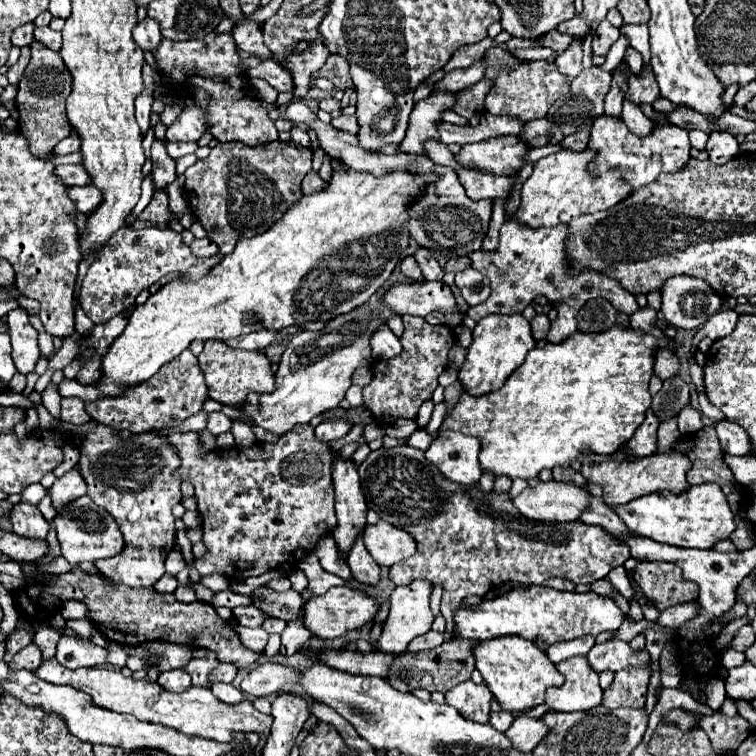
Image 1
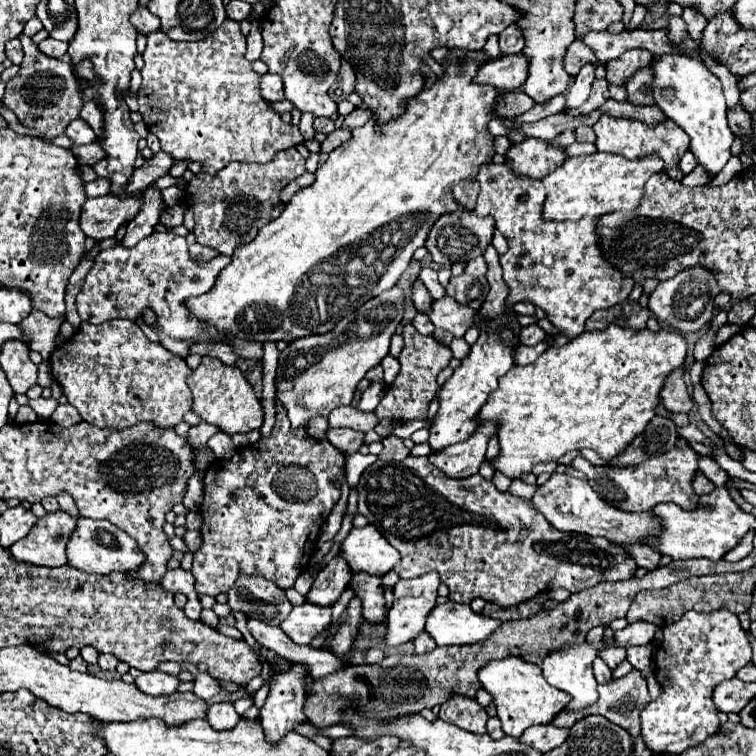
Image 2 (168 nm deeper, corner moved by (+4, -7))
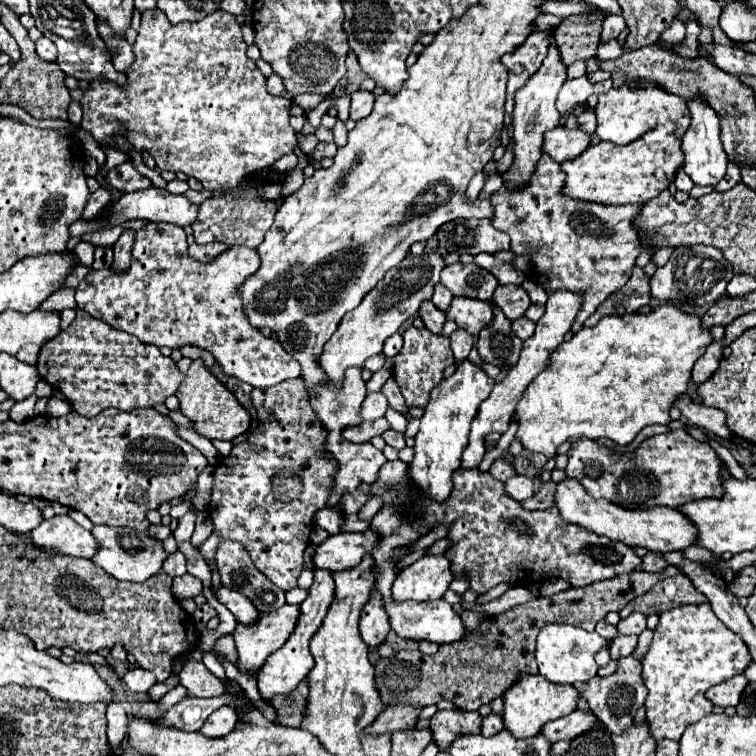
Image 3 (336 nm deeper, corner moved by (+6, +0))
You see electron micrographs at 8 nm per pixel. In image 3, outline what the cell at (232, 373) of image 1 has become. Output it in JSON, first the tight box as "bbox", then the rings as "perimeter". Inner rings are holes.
{"bbox":[177,359,251,439],"perimeter":[[[195,359],[185,375],[185,381],[177,389],[179,407],[185,417],[195,423],[195,431],[207,439],[235,439],[237,435],[245,433],[251,425],[249,411],[237,401],[237,397],[205,367],[203,361]]]}

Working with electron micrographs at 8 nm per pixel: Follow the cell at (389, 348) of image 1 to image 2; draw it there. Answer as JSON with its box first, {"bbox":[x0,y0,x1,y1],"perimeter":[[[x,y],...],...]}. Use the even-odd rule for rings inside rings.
{"bbox":[381,356,399,386],"perimeter":[[[387,356],[387,358],[383,358],[381,366],[383,366],[383,370],[385,370],[385,378],[383,378],[383,380],[387,382],[387,386],[393,386],[395,376],[399,374],[399,362],[393,360],[393,356]]]}

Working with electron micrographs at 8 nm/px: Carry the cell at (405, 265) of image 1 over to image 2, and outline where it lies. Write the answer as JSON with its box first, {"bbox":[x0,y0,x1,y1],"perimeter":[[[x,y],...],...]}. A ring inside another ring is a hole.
{"bbox":[413,280,433,314],"perimeter":[[[415,280],[415,284],[413,284],[413,302],[415,302],[417,312],[421,312],[421,314],[427,314],[427,312],[431,310],[433,298],[431,298],[431,294],[427,292],[427,288],[423,286],[421,280]]]}

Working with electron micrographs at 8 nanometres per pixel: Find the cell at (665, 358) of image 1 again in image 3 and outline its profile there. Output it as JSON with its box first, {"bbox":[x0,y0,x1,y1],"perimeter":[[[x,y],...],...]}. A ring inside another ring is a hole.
{"bbox":[673,393,733,441],"perimeter":[[[687,393],[679,395],[673,405],[681,411],[683,417],[689,419],[691,425],[703,427],[703,429],[707,429],[707,431],[711,431],[711,433],[715,433],[715,435],[719,435],[719,437],[723,437],[727,441],[733,437],[731,431],[725,425],[723,411],[707,407],[707,405],[697,405],[697,403],[693,403],[693,399]]]}

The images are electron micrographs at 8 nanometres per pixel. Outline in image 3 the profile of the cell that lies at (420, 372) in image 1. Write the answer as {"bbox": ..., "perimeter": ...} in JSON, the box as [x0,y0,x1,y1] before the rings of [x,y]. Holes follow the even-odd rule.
{"bbox":[393,325,455,409],"perimeter":[[[413,325],[403,333],[403,339],[405,339],[405,345],[393,359],[393,375],[401,387],[407,407],[421,407],[423,409],[429,403],[431,389],[443,379],[443,369],[447,365],[455,363],[453,351],[449,347],[447,337],[435,335],[427,329],[417,329]]]}

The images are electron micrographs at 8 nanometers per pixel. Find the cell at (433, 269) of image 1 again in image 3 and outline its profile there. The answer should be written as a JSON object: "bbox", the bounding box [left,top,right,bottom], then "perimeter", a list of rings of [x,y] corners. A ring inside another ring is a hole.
{"bbox":[431,283,453,311],"perimeter":[[[437,283],[435,285],[435,291],[433,291],[433,297],[431,297],[431,301],[435,303],[435,307],[439,307],[441,311],[445,311],[449,307],[451,299],[453,299],[451,291],[447,291],[447,287],[443,287],[441,283]]]}

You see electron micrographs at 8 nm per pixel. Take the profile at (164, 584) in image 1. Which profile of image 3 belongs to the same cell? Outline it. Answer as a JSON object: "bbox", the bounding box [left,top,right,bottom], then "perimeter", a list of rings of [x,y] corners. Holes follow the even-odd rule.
{"bbox":[163,553,187,577],"perimeter":[[[173,553],[173,555],[169,555],[167,559],[165,559],[165,563],[163,563],[163,571],[167,573],[167,575],[171,575],[171,577],[181,577],[181,575],[185,575],[187,573],[187,569],[185,569],[185,557],[183,557],[183,553]]]}

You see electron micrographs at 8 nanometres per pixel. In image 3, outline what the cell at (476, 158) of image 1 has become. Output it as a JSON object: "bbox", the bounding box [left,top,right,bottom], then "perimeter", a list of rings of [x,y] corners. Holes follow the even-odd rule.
{"bbox":[541,127,591,163],"perimeter":[[[555,127],[551,131],[545,131],[543,135],[543,147],[541,151],[549,155],[553,161],[563,163],[567,159],[575,159],[589,147],[591,135],[585,131],[569,131],[567,127]]]}

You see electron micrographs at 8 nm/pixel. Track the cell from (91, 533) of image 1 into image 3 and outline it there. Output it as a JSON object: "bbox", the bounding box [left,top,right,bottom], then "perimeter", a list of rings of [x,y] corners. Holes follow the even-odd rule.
{"bbox":[91,525,167,581],"perimeter":[[[95,525],[91,531],[99,543],[99,551],[91,557],[91,561],[99,567],[103,567],[109,575],[113,575],[119,581],[145,581],[157,571],[161,571],[161,565],[167,557],[161,543],[147,537],[145,533],[139,533],[135,529],[127,527],[111,527],[111,525]]]}

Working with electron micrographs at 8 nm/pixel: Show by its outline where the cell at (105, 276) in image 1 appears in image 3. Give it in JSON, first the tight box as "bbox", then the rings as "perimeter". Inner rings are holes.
{"bbox":[77,223,301,387],"perimeter":[[[149,223],[147,227],[137,231],[137,239],[133,243],[131,265],[127,271],[117,273],[113,269],[91,269],[85,279],[77,287],[77,307],[97,317],[115,329],[127,331],[139,337],[143,343],[153,343],[157,347],[183,347],[197,345],[205,347],[213,353],[217,363],[223,367],[227,375],[235,375],[237,379],[253,385],[253,387],[271,387],[291,377],[301,375],[299,363],[283,351],[281,343],[269,337],[263,337],[259,329],[251,327],[239,297],[239,285],[259,269],[259,255],[249,247],[231,247],[211,259],[211,263],[199,263],[187,255],[187,235],[181,227],[169,223]]]}

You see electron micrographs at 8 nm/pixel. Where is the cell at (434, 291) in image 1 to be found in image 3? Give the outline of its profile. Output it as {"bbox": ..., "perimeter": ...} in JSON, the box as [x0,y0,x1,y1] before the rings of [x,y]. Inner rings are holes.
{"bbox":[445,297,493,335],"perimeter":[[[453,297],[451,307],[445,311],[445,317],[449,321],[455,321],[457,327],[465,329],[467,333],[475,335],[475,333],[481,331],[481,327],[491,323],[493,313],[491,313],[491,307],[485,301]]]}

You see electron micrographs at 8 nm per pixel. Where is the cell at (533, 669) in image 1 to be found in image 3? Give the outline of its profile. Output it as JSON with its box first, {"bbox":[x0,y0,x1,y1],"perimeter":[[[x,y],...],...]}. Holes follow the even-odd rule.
{"bbox":[503,675,577,739],"perimeter":[[[519,675],[519,679],[503,693],[503,723],[505,729],[511,731],[517,739],[533,737],[541,731],[547,721],[559,719],[575,711],[577,707],[577,691],[573,685],[557,685],[541,675]]]}

